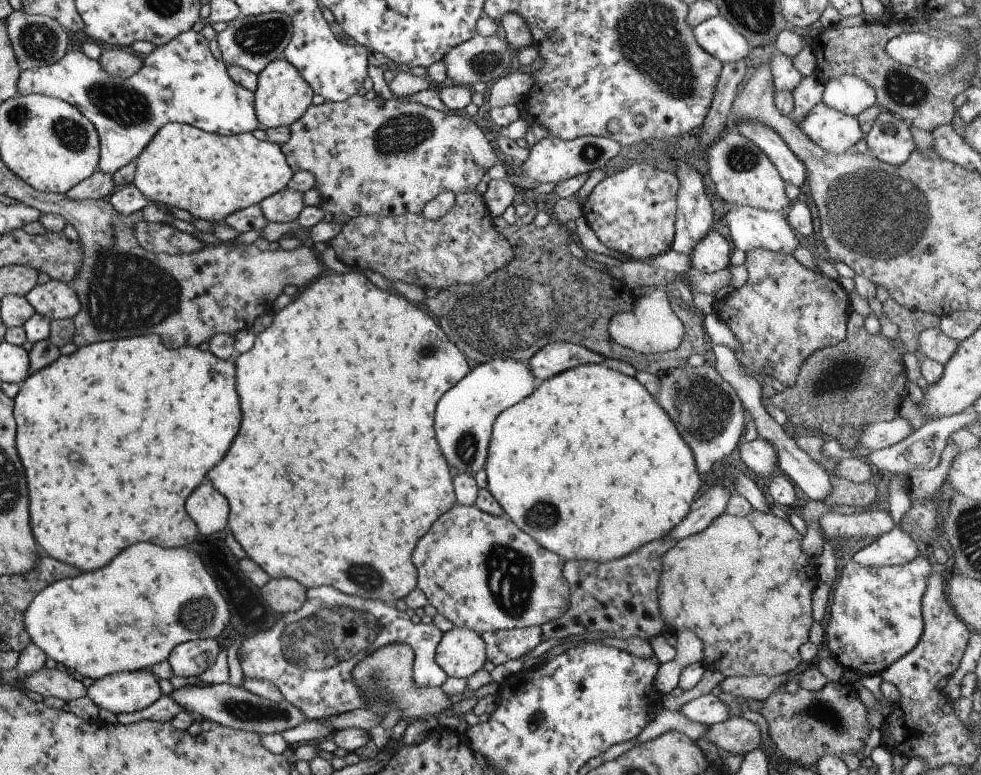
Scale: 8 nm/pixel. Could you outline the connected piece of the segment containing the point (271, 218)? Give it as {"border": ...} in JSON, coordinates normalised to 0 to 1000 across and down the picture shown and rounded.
{"border":[[[288,244],[263,265],[272,286],[299,286],[310,267],[308,250],[304,245]]]}

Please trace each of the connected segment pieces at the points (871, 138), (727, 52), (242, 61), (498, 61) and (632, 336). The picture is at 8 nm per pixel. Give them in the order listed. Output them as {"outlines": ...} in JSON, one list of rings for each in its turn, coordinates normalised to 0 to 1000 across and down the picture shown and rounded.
{"outlines":[[[[897,142],[887,169],[880,175],[884,194],[898,209],[916,214],[932,194],[932,183],[926,160],[917,151]]],[[[735,19],[719,25],[705,35],[708,54],[735,83],[761,77],[761,53]]],[[[273,15],[265,19],[242,21],[230,30],[230,36],[220,45],[220,54],[226,79],[231,84],[242,84],[262,95],[286,70],[298,45],[298,28],[291,17]]],[[[485,44],[482,49],[462,61],[451,77],[454,83],[455,98],[458,98],[462,107],[480,114],[486,106],[498,110],[501,103],[507,103],[519,94],[526,84],[525,71],[527,67],[527,63],[523,65],[517,57],[516,49],[510,49],[505,44],[495,48]]],[[[661,370],[653,381],[644,381],[641,397],[627,404],[618,421],[622,439],[650,457],[680,455],[688,452],[695,440],[697,421],[683,394],[676,374],[668,370]]]]}

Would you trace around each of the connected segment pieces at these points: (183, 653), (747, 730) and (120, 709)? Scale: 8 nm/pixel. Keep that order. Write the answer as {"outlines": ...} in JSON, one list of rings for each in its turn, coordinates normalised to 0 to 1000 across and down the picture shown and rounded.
{"outlines":[[[[201,825],[178,834],[169,852],[177,872],[193,875],[202,872],[217,859],[223,840],[219,825]]],[[[746,924],[724,935],[717,954],[743,973],[756,975],[776,961],[772,933],[757,928],[756,924]]],[[[154,865],[123,866],[97,876],[88,888],[88,897],[100,914],[120,923],[150,914],[167,894],[167,888]]]]}

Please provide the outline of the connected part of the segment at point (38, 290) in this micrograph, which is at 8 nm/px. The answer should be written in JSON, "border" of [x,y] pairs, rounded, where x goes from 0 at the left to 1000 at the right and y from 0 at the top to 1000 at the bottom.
{"border":[[[50,360],[47,365],[36,368],[25,382],[36,404],[54,412],[72,412],[82,399],[74,373],[66,365]]]}

